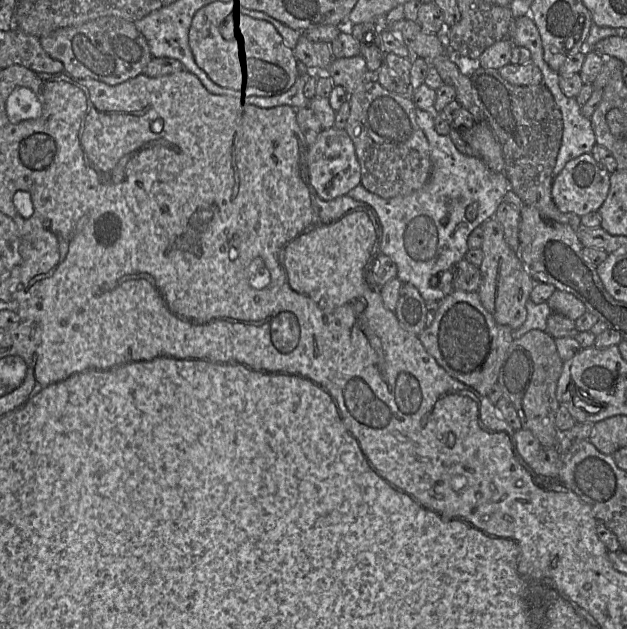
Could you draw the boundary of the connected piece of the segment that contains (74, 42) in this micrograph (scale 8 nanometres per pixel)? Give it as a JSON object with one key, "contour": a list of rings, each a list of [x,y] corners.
{"contour":[[[103,16],[78,26],[58,29],[40,38],[40,42],[51,58],[63,64],[63,72],[109,85],[117,85],[142,74],[153,58],[146,39],[134,23],[114,16]]]}

